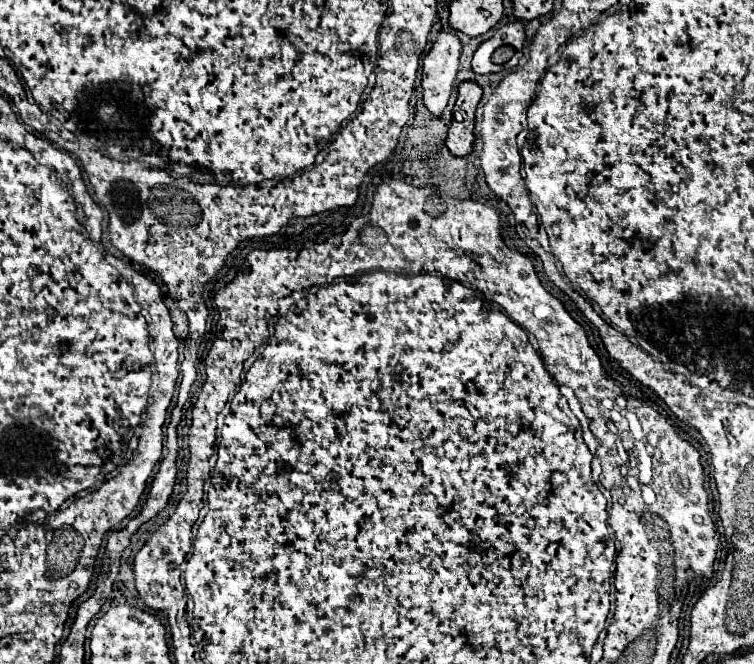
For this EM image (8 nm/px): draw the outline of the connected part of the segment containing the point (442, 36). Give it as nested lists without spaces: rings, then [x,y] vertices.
[[[441,30],[429,54],[423,58],[423,102],[433,116],[441,116],[447,106],[461,58],[461,40],[455,30]]]

